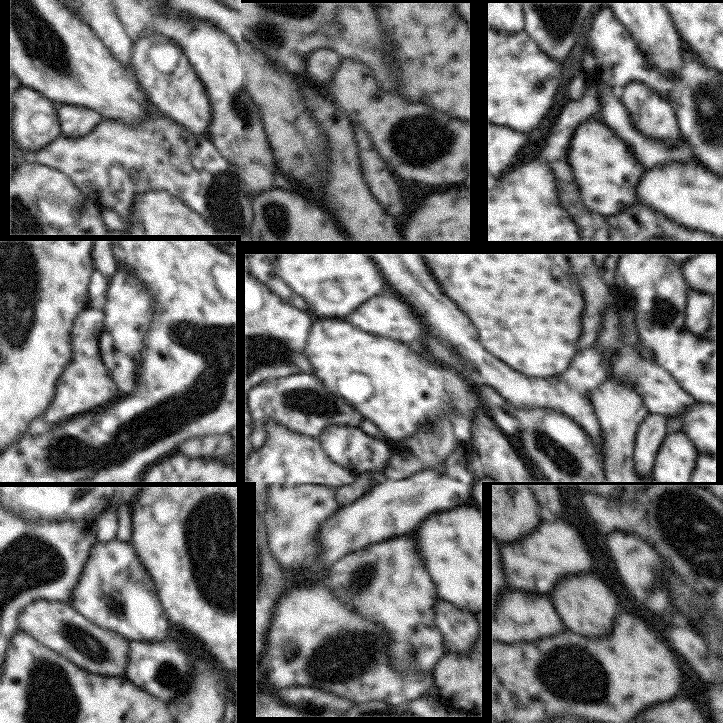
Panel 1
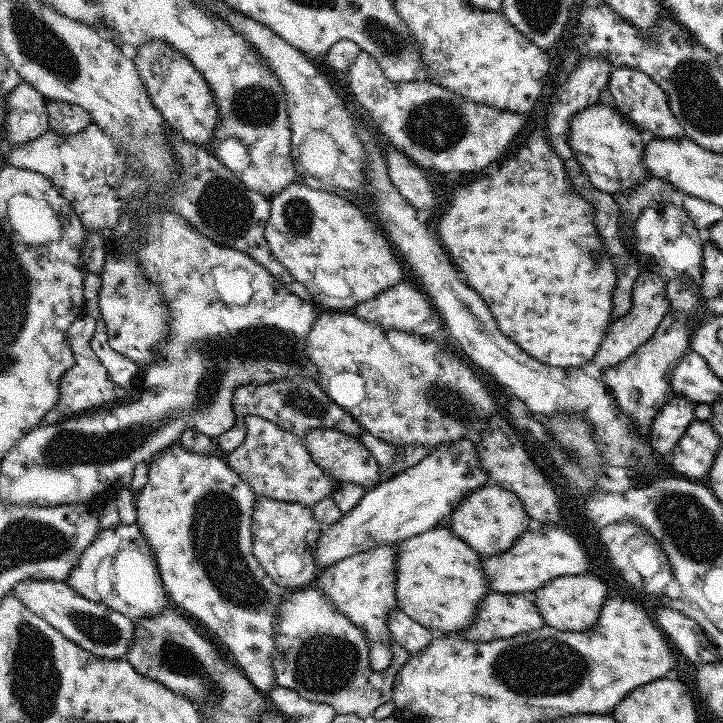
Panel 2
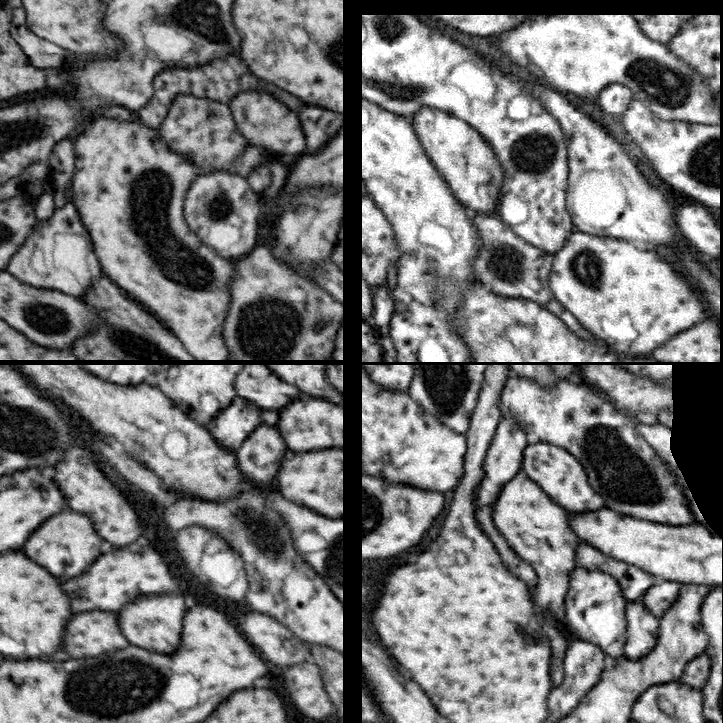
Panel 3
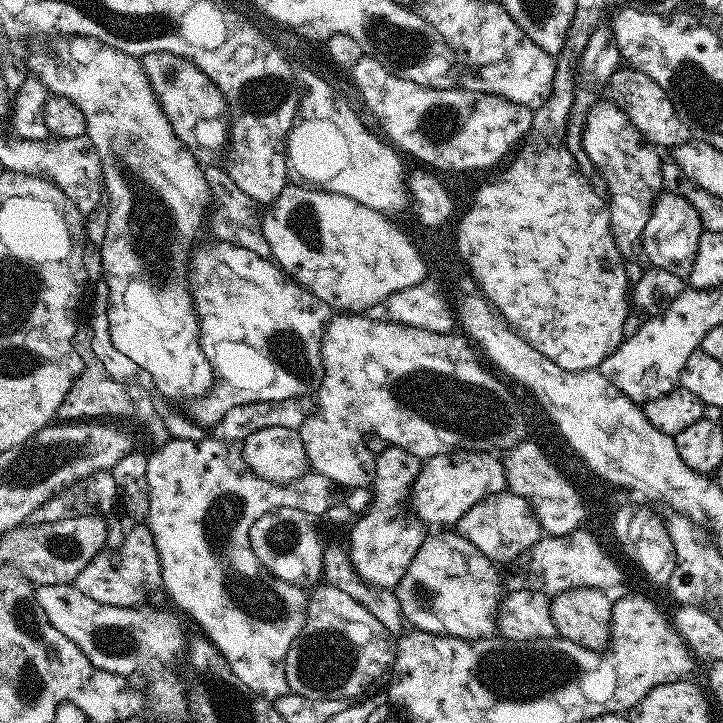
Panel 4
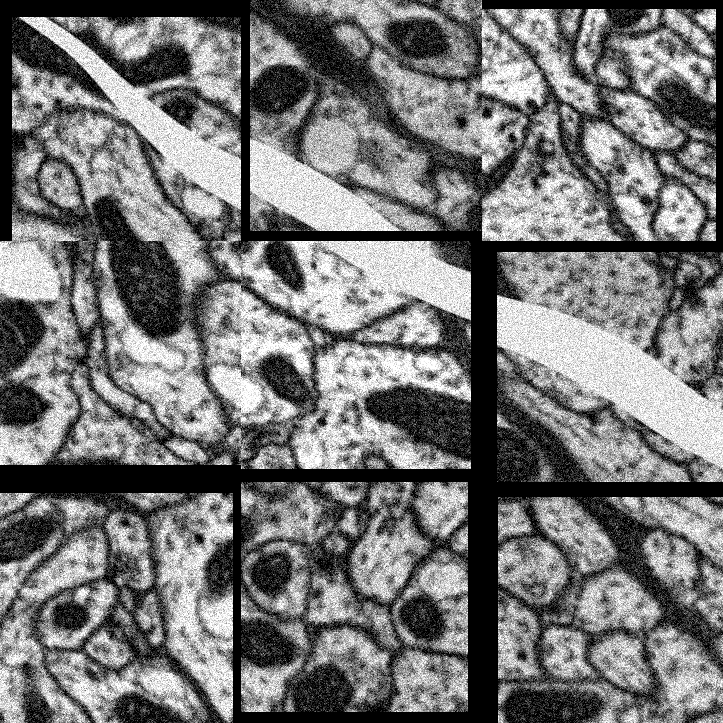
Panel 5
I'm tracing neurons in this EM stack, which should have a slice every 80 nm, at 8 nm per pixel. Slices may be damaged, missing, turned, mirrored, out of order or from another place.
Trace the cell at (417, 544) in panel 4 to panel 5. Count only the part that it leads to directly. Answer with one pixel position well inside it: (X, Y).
(382, 561)

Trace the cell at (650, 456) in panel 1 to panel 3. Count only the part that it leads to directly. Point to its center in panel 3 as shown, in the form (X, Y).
(233, 425)

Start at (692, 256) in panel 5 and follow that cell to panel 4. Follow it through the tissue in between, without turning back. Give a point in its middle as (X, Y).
(658, 288)

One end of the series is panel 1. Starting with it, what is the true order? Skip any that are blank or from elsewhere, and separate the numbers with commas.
1, 2, 3, 4, 5

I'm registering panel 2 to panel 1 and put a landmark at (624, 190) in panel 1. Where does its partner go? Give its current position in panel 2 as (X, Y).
(622, 167)

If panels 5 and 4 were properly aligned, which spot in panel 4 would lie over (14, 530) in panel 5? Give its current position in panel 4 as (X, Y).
(19, 460)

